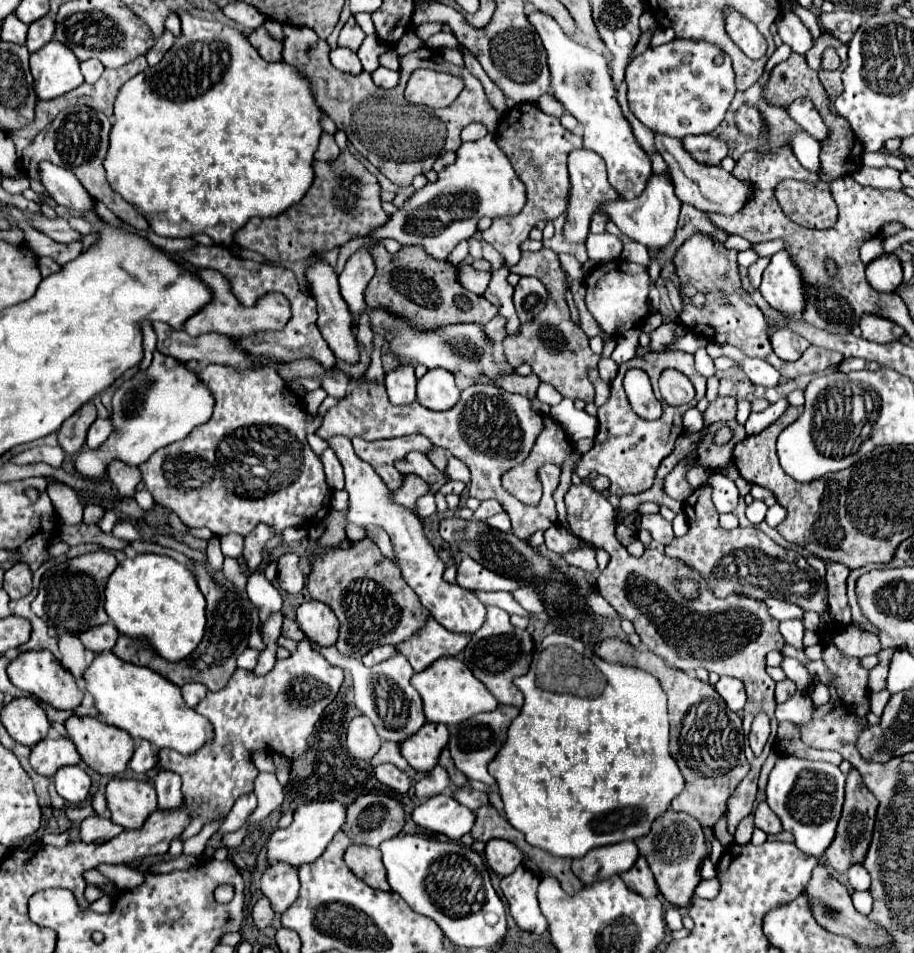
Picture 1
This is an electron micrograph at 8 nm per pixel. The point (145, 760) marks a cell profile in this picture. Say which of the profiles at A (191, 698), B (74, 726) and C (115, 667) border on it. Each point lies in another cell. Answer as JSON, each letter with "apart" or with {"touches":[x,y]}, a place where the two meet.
{"A":"apart","B":{"touches":[132,754]},"C":{"touches":[148,742]}}

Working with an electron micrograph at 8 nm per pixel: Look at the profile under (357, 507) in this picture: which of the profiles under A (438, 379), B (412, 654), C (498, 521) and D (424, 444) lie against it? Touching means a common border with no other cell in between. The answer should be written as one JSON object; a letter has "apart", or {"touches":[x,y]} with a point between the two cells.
{"A":"apart","B":{"touches":[447,628]},"C":"apart","D":{"touches":[371,465]}}

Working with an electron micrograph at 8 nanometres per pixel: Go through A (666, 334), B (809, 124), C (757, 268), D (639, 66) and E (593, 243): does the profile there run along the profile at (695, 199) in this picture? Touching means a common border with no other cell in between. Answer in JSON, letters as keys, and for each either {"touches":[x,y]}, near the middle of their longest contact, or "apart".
{"A":"apart","B":"apart","C":"apart","D":{"touches":[667,135]},"E":"apart"}

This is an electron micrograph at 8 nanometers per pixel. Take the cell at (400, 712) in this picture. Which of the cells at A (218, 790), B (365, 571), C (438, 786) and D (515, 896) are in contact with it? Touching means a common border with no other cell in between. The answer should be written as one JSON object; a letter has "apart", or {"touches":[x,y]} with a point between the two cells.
{"A":{"touches":[326,657]},"B":{"touches":[346,654]},"C":"apart","D":"apart"}

